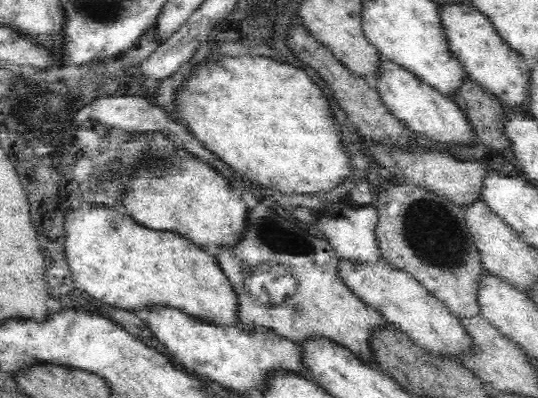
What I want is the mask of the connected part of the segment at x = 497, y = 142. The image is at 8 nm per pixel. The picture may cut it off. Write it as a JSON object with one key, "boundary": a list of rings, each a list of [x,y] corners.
{"boundary":[[[467,79],[464,83],[457,97],[451,99],[473,126],[477,140],[495,151],[512,150],[510,140],[502,133],[501,128],[505,107],[497,97],[481,88],[477,82]]]}

